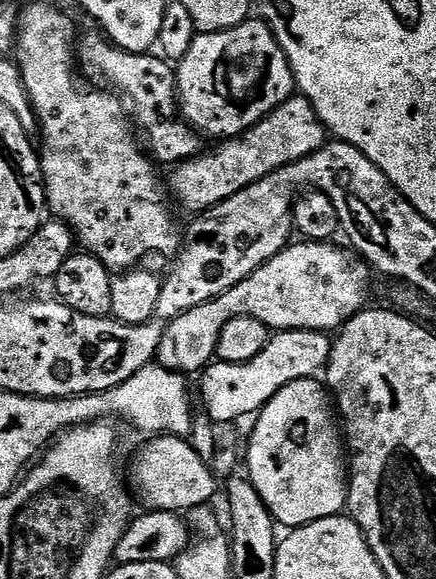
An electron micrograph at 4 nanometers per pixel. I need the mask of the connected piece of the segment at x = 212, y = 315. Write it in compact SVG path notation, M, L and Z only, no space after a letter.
M292 242L225 294L185 310L163 331L157 362L170 372L202 373L216 359L225 326L242 316L257 318L275 332L331 334L342 329L368 307L373 272L354 251L335 246L331 242Z

